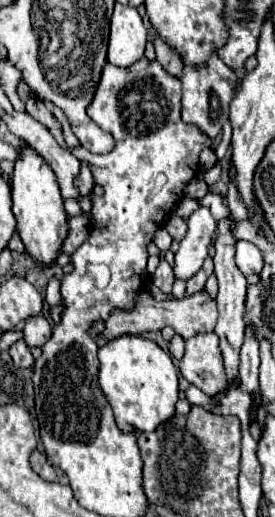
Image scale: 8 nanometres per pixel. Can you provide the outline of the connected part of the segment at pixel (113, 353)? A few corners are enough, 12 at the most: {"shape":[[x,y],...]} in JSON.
{"shape":[[152,339],[98,349],[98,383],[122,431],[174,415],[178,371]]}

